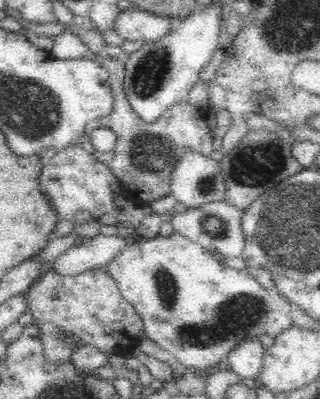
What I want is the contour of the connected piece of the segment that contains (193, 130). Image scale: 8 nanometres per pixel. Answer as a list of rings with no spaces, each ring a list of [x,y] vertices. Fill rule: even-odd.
[[[67,29],[53,40],[54,47],[50,53],[55,59],[92,59],[103,64],[110,71],[115,100],[114,110],[109,118],[89,121],[84,126],[80,143],[88,153],[98,155],[98,159],[106,162],[112,172],[119,178],[119,181],[128,187],[128,191],[136,199],[148,203],[148,201],[160,199],[162,195],[171,193],[170,173],[172,173],[175,161],[186,148],[203,151],[204,154],[209,156],[213,152],[213,138],[206,124],[207,108],[195,107],[185,99],[164,111],[156,122],[145,122],[140,118],[140,115],[136,114],[125,93],[126,65],[122,60],[92,51],[76,34],[69,32]],[[102,126],[110,127],[117,137],[114,149],[107,152],[96,151],[90,142],[92,131]]]

